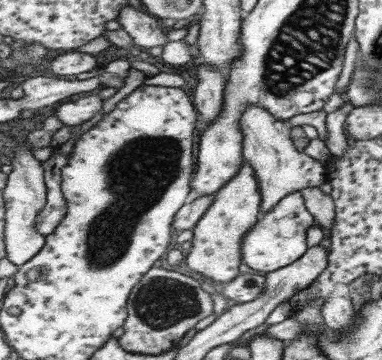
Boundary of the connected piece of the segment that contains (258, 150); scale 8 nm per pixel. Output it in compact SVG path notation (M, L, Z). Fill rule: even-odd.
M249 106L245 114L241 116L240 129L244 134L244 159L253 164L256 169L257 180L260 181L261 192L264 194L264 202L261 203L261 212L271 212L289 194L302 192L309 186L323 186L329 182L325 165L304 151L299 152L293 144L291 132L295 126L302 127L310 124L319 130L319 138L327 142L329 130L325 124L327 111L320 110L309 114L301 114L291 120L277 120L268 109L259 106Z

